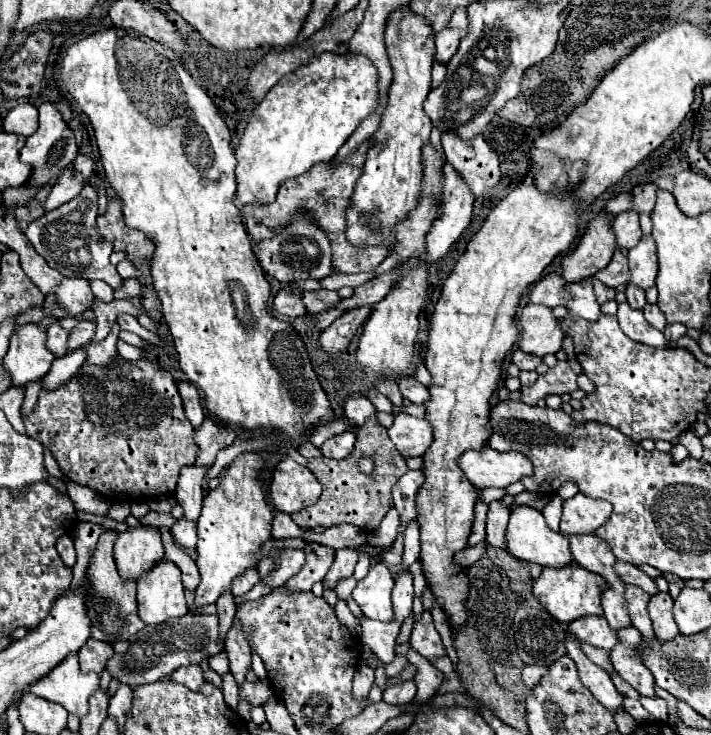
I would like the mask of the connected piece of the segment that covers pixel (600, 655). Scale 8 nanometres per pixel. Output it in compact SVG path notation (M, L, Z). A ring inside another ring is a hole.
M582 642L582 650L586 652L586 656L588 656L592 662L596 662L598 666L602 666L608 674L614 672L614 670L612 670L612 664L610 664L610 658L608 658L608 654L606 654L606 650L602 650L602 648L594 648L594 646L588 646L588 644L584 644L584 642Z

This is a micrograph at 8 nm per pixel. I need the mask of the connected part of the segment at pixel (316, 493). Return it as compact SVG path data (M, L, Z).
M292 458L282 460L272 474L270 494L280 512L292 514L312 506L320 498L320 490L320 482L314 478L314 474Z

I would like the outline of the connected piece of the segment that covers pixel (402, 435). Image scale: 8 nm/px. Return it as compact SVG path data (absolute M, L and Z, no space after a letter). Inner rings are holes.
M404 412L396 414L394 424L388 428L390 440L398 446L398 452L404 458L424 456L434 442L432 426L426 418L414 418Z

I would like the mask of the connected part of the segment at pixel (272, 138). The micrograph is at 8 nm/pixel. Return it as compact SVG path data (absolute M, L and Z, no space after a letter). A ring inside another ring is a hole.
M320 54L310 64L300 66L294 74L286 74L270 94L254 108L250 122L240 138L240 146L236 148L236 196L234 206L244 210L246 206L262 206L274 202L278 188L284 180L296 178L308 172L314 164L328 164L338 146L346 142L346 138L356 130L362 118L370 116L378 106L378 72L370 60L364 56L338 56L338 54Z

